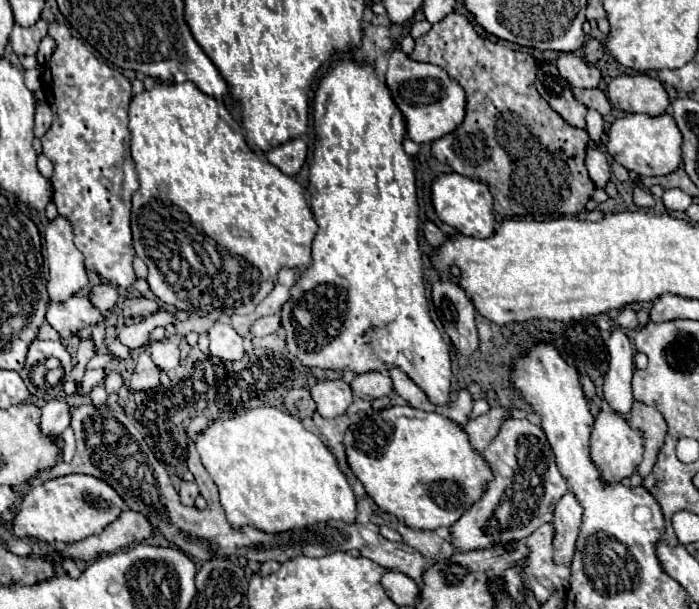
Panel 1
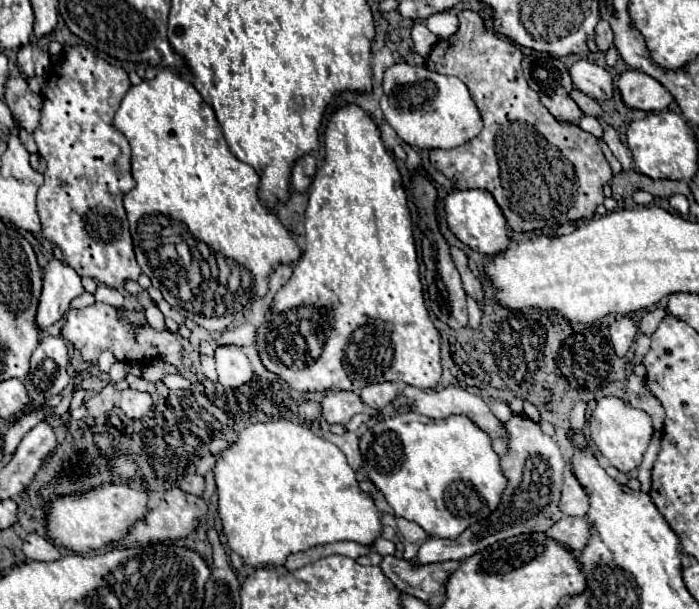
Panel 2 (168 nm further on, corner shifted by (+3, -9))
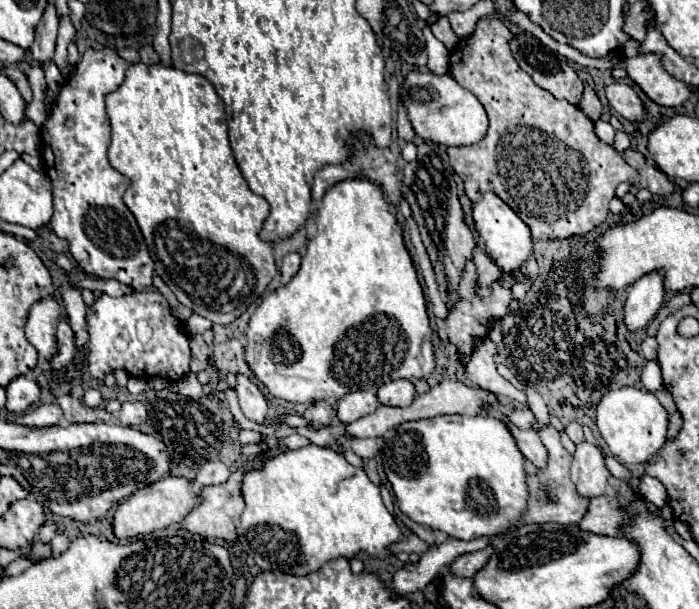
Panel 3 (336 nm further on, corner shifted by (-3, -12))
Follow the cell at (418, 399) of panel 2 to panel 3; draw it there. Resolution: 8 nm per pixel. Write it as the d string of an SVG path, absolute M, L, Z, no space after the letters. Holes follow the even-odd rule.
M493 410L493 416L499 418L499 420L503 420L509 426L509 430L511 430L511 434L513 434L519 450L523 452L523 456L527 460L531 460L537 468L545 468L545 464L547 464L547 450L545 450L545 446L543 446L543 442L539 438L539 434L535 430L519 430L499 410Z

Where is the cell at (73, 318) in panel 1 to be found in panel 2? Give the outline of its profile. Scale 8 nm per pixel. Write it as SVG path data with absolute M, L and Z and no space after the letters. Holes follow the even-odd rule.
M95 303L85 309L71 309L65 315L65 323L61 329L61 337L71 341L83 355L87 363L97 363L97 357L103 349L111 349L115 359L121 361L141 361L149 363L153 357L161 355L167 363L179 365L181 363L181 343L173 337L169 331L155 331L145 321L143 313L139 311L127 311L125 321L119 319L119 313L115 307L109 307L105 303Z

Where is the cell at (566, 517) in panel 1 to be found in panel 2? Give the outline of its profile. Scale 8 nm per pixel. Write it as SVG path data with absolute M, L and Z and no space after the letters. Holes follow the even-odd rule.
M569 463L565 467L565 483L563 483L563 491L561 491L559 509L565 517L585 517L589 511L589 499L587 499L583 487L579 485L579 481L575 479L575 475L571 473Z

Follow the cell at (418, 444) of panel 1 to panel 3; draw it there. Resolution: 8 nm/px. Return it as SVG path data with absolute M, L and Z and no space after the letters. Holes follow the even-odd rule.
M435 416L435 418L427 418L427 420L415 420L415 422L405 422L393 430L389 430L385 436L385 448L383 448L383 468L385 474L393 486L393 492L399 500L399 508L403 514L407 514L413 522L429 526L431 530L441 530L449 536L455 536L459 540L475 540L481 536L503 536L507 532L511 532L513 528L517 528L521 524L521 518L527 510L527 498L529 498L529 490L527 490L527 474L523 468L525 456L519 452L515 438L511 436L509 426L503 420L497 420L493 416Z

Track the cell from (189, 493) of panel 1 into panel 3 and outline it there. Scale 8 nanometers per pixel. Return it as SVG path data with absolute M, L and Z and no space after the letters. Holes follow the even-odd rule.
M209 460L201 466L197 472L195 482L199 486L211 486L211 484L223 484L231 476L231 470L221 460Z

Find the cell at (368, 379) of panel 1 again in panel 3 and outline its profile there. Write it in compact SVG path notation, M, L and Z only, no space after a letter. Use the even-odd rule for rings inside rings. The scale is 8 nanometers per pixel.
M405 378L393 380L379 388L377 398L381 404L387 404L387 406L407 406L415 398L415 386L411 380L405 380Z

